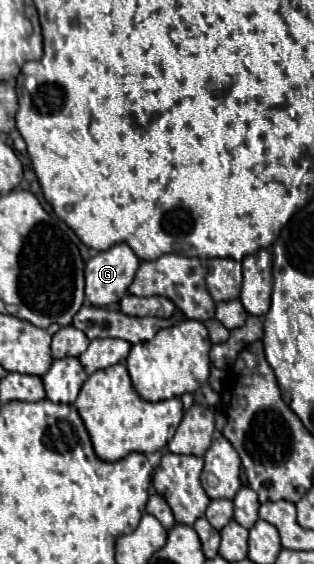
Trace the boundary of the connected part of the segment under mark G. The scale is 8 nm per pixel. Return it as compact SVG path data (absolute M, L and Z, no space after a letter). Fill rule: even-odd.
M125 243L97 253L85 265L85 297L95 307L119 303L127 295L137 267L139 257Z

